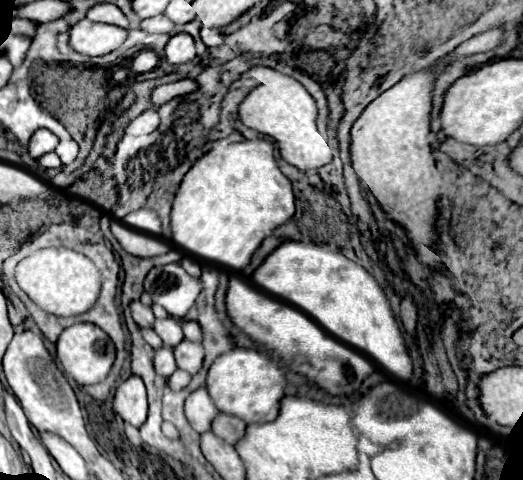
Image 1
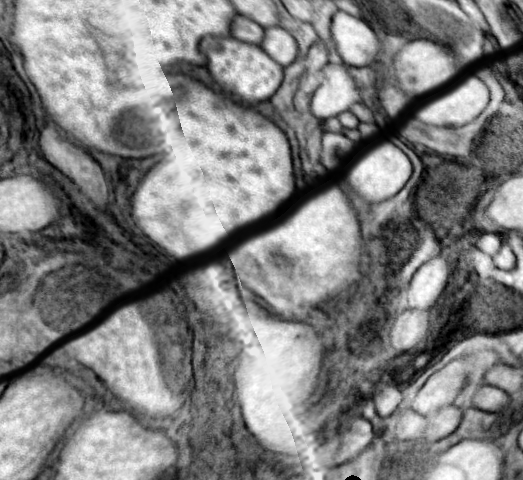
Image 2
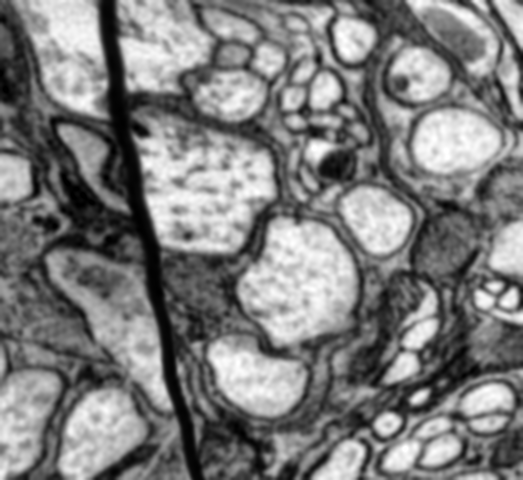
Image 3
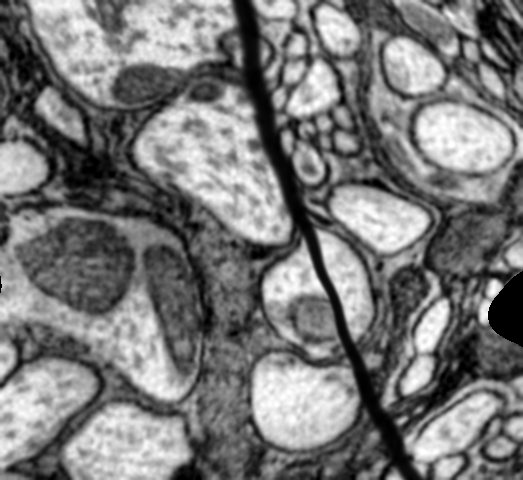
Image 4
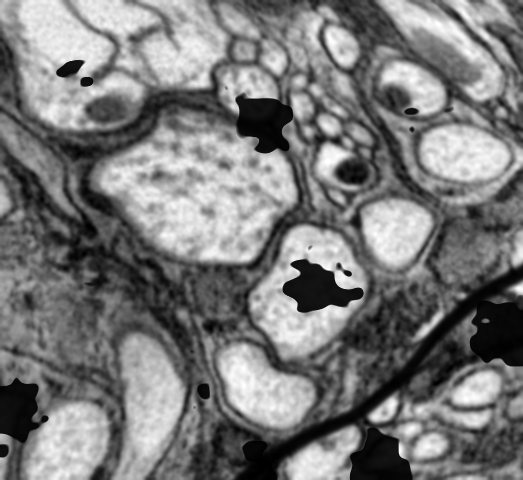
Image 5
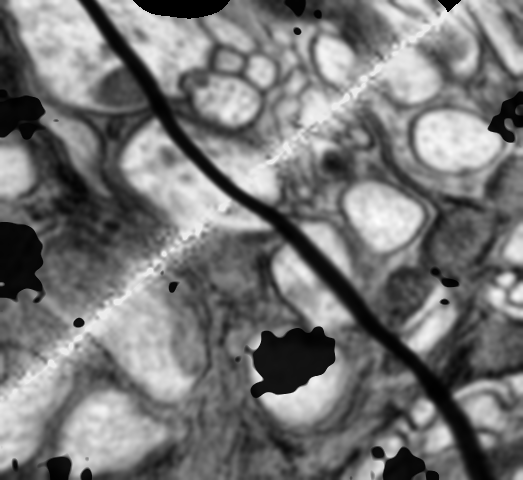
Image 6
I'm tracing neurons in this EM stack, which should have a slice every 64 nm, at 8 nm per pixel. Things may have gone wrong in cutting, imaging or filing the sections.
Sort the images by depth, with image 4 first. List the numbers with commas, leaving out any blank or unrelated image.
4, 2, 6, 3, 1, 5

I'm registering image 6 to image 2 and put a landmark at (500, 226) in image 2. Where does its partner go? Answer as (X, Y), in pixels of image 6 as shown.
(517, 263)

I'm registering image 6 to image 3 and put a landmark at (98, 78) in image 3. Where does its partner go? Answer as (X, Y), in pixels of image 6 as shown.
(87, 70)

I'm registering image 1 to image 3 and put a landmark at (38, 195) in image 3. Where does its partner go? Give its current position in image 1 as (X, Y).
(472, 373)

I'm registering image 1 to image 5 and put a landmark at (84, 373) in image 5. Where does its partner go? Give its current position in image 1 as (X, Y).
(458, 166)

